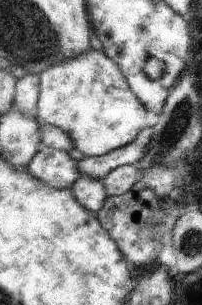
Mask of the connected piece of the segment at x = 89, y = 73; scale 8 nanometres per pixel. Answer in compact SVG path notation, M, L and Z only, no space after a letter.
M89 49L47 67L39 76L37 119L63 129L83 155L97 157L125 147L147 127L146 107L131 91L117 63L103 51Z

